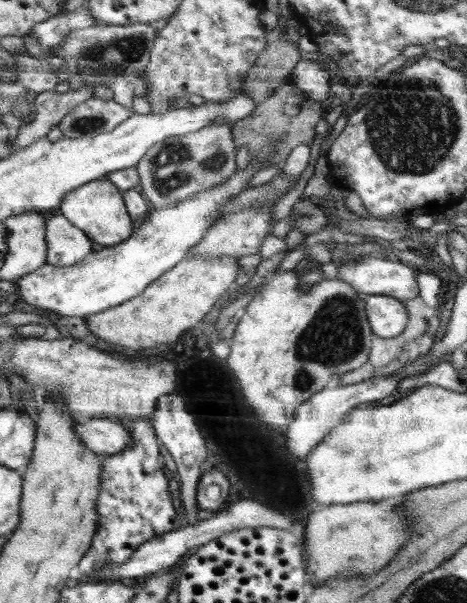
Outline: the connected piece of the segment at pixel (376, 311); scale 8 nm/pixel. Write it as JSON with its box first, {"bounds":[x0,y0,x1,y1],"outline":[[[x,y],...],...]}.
{"bounds":[367,294,408,337],"outline":[[[385,294],[368,295],[367,314],[370,328],[379,337],[397,337],[407,325],[408,313],[403,301]]]}

